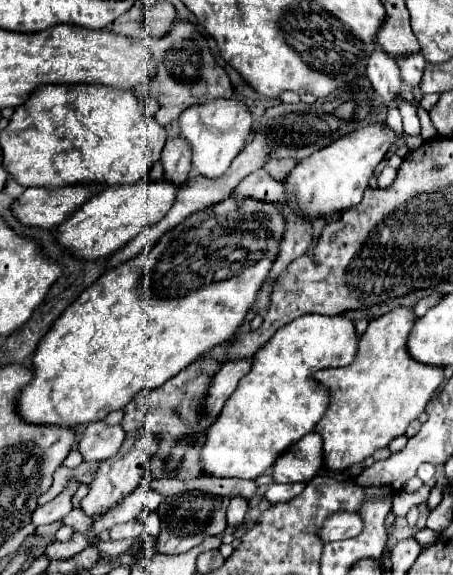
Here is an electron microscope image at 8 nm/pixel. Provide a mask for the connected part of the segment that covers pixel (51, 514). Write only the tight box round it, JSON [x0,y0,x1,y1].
[33,482,79,526]

